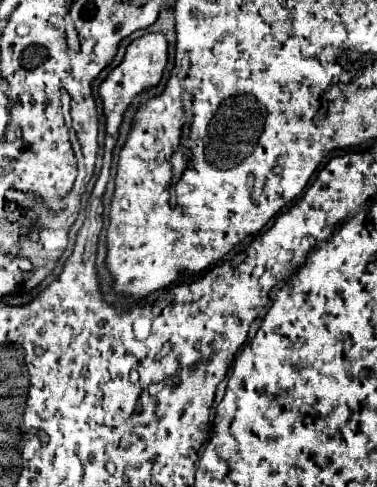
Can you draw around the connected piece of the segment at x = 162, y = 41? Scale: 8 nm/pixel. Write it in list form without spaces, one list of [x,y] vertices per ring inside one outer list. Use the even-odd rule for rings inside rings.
[[[150,32],[150,34],[144,34],[144,36],[136,38],[128,46],[122,64],[118,68],[114,68],[110,72],[110,76],[100,86],[100,96],[104,100],[104,114],[106,114],[106,124],[108,124],[108,136],[114,136],[114,138],[118,136],[124,112],[132,104],[132,100],[138,94],[142,94],[144,90],[160,84],[166,64],[168,64],[168,40],[166,40],[164,34]]]

